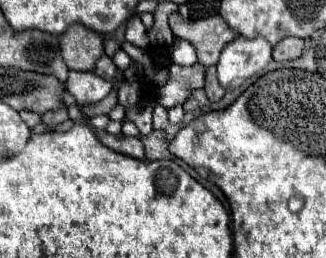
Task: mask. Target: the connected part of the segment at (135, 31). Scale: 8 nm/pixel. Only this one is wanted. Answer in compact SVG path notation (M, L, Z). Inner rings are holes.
M132 16L130 20L128 20L128 30L126 30L126 40L130 42L130 44L134 44L134 46L138 46L138 48L142 48L142 50L146 50L148 48L148 36L146 36L146 28L144 28L144 24L140 22L140 18L138 16Z

